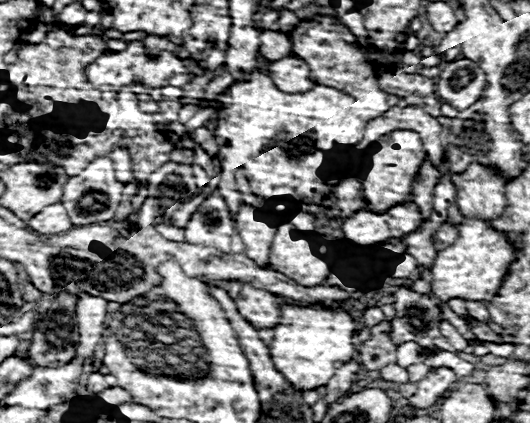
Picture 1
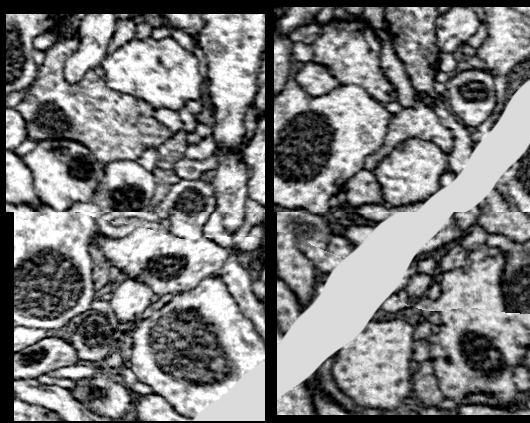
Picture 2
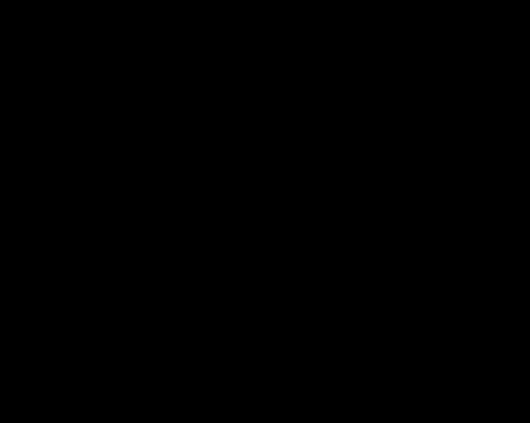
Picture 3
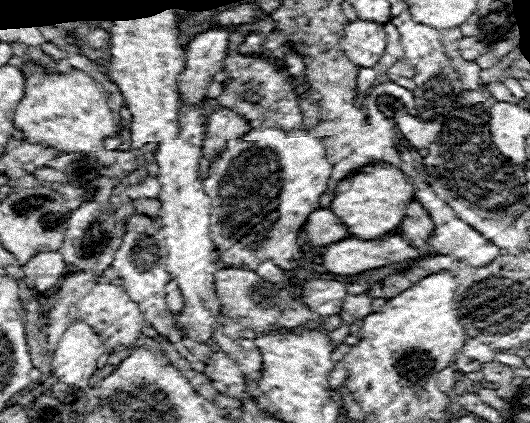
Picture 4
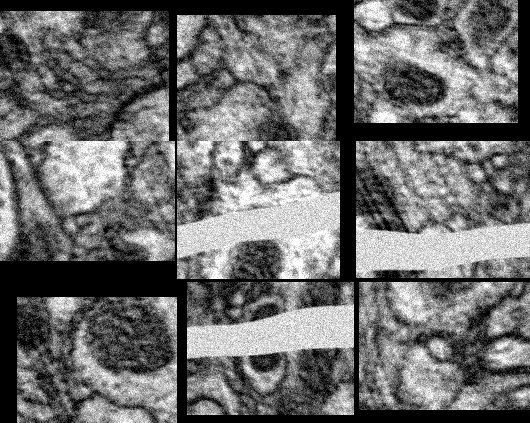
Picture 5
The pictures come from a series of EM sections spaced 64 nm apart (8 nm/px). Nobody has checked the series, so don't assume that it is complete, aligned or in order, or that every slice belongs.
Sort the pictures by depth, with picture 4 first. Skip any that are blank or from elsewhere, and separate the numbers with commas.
4, 2, 5, 1

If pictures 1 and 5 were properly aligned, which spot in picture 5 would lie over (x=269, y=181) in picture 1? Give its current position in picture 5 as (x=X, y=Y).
(x=414, y=303)

